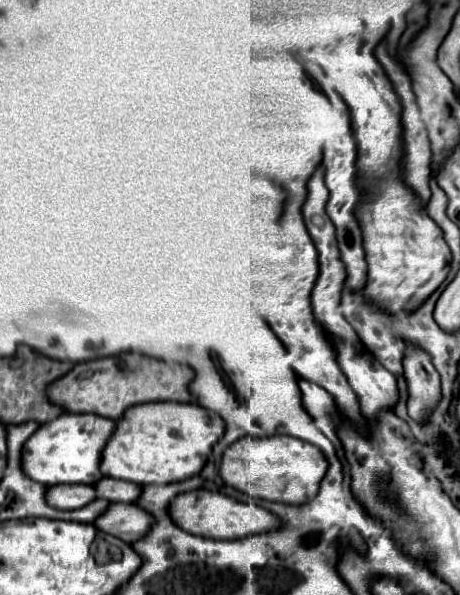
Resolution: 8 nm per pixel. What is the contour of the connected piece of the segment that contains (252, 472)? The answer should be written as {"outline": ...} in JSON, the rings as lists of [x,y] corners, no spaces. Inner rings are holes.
{"outline":[[[292,436],[270,438],[240,438],[234,442],[218,462],[218,476],[232,488],[272,502],[304,504],[312,500],[328,470],[324,454],[310,442]]]}

